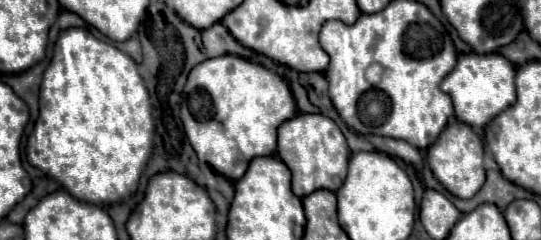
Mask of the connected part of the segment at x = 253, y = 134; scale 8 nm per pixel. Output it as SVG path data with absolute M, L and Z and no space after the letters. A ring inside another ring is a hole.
M222 55L222 57L214 57L210 61L198 63L190 71L188 83L186 83L182 95L184 95L184 101L182 101L180 115L182 115L184 131L186 131L190 145L194 147L194 151L202 163L208 163L216 173L224 175L230 181L238 181L246 173L248 163L254 157L276 153L276 129L284 121L288 121L290 117L296 115L294 97L292 97L286 81L280 75L276 75L274 71L270 71L262 65L250 63L236 55Z

